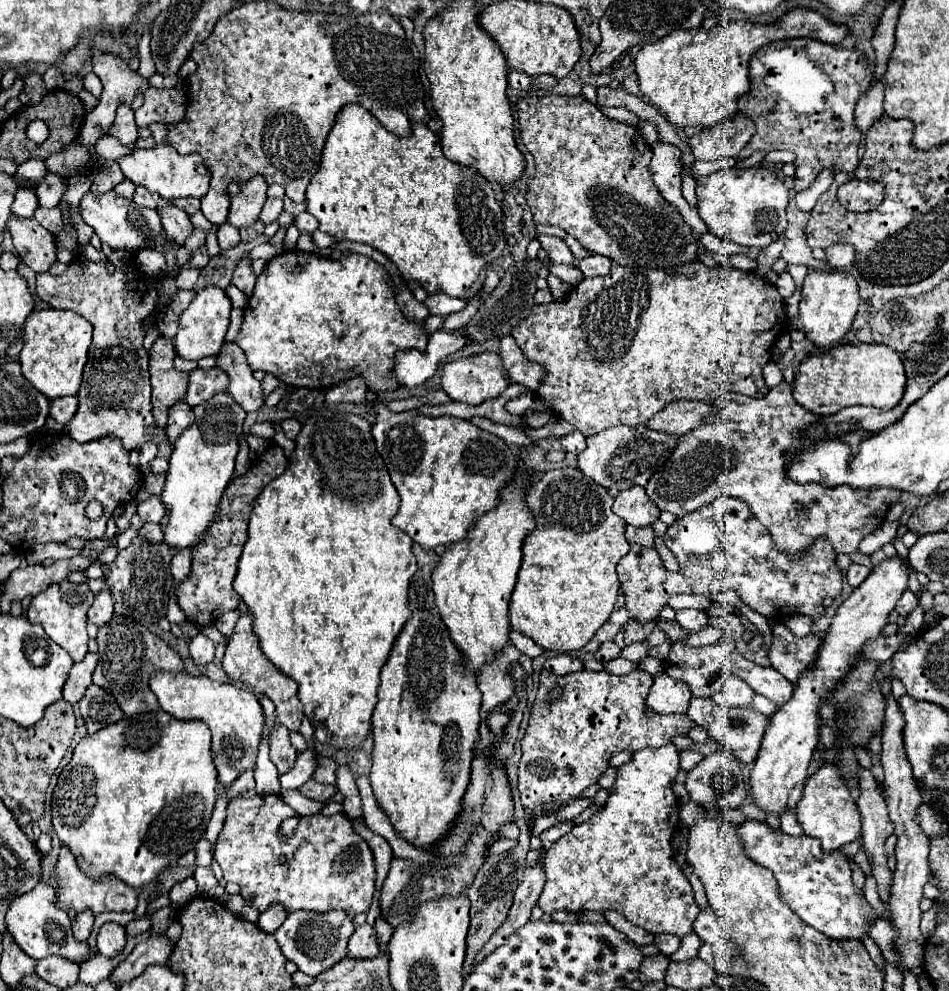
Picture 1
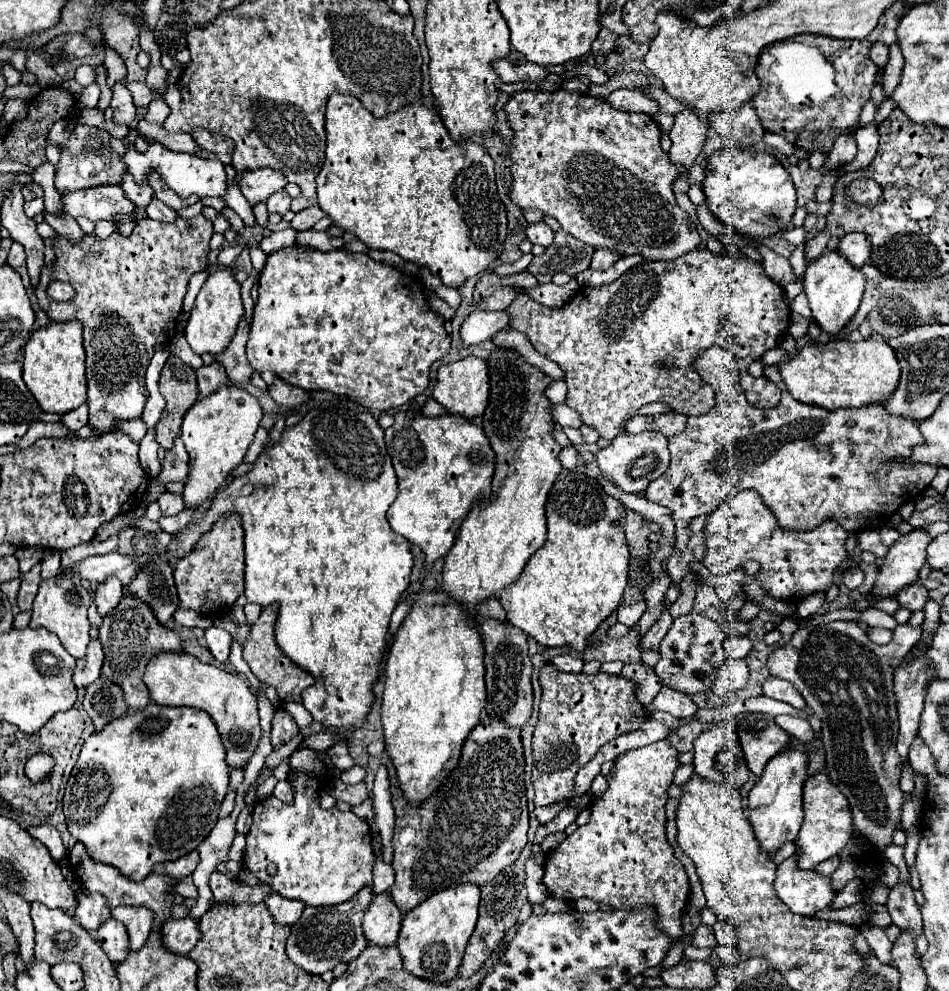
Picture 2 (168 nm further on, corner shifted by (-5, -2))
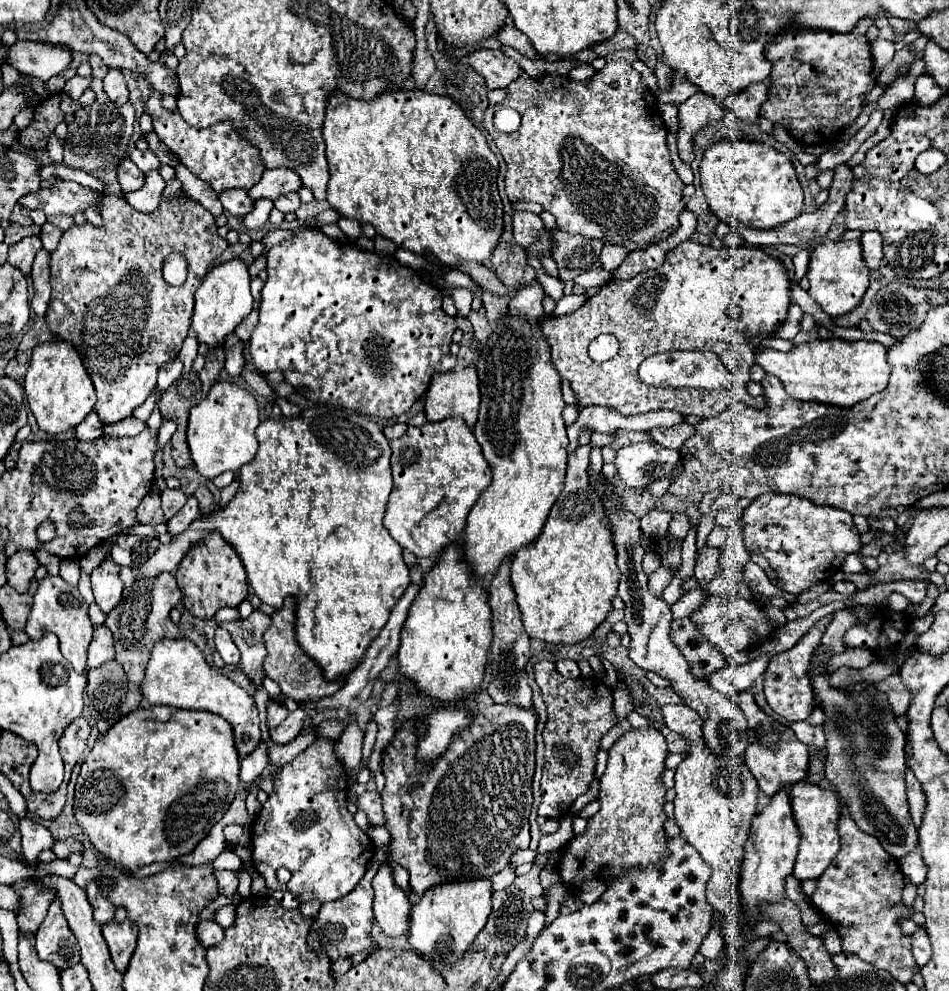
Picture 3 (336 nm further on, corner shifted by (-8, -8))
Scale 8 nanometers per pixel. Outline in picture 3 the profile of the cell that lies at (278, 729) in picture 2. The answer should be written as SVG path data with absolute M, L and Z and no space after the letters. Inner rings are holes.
M269 700L269 704L267 704L267 726L277 728L287 718L287 714L289 712L287 712L287 708L283 704Z

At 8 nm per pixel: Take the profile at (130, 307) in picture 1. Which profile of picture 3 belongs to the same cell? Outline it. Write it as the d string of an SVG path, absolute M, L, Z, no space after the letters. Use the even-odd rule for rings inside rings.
M105 196L105 210L101 210L103 228L91 224L71 226L63 232L59 248L51 252L51 302L45 312L49 330L69 340L83 358L83 364L97 390L95 412L103 424L113 424L129 418L137 406L141 406L157 384L157 372L167 362L179 356L183 340L187 338L195 290L201 286L213 260L229 246L219 238L217 224L211 212L201 204L189 200L165 202L153 214L141 214L133 210L121 196ZM179 252L187 258L187 282L171 286L163 278L163 264L169 254Z

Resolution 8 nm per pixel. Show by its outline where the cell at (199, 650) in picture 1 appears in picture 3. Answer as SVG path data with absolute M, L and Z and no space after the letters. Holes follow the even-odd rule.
M217 628L217 632L215 632L215 648L221 654L225 664L237 664L239 662L239 650L233 644L233 640L231 640L227 630Z

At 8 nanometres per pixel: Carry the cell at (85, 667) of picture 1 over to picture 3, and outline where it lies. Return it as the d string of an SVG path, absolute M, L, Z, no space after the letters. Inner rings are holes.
M105 626L95 628L93 640L89 644L89 660L87 660L87 670L99 668L105 662L111 662L115 658L115 648L113 648L113 636Z

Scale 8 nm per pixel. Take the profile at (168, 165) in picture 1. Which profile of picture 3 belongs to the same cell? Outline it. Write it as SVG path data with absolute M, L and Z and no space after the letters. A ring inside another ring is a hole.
M243 188L221 190L221 192L217 192L217 198L223 204L223 208L233 216L243 216L253 208L253 200L247 196L247 190L243 190Z

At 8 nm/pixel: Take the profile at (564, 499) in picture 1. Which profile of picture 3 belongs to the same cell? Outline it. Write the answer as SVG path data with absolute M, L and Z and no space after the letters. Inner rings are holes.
M589 444L571 454L575 468L567 468L565 486L553 504L541 536L533 546L521 548L511 564L511 586L521 610L527 634L547 644L577 644L587 640L593 630L613 610L617 582L617 550L613 530L605 522L605 510L599 494L587 478Z

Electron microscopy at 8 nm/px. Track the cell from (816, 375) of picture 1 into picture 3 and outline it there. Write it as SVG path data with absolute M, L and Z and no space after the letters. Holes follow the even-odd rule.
M839 338L813 340L795 346L791 352L759 350L755 362L767 374L777 376L783 382L785 392L795 400L831 404L839 408L851 408L871 394L885 390L891 374L885 346L879 342L845 342Z

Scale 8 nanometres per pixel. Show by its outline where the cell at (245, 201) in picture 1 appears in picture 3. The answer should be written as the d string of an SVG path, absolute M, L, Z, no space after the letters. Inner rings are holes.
M273 168L273 170L265 170L261 180L247 194L253 200L257 200L257 198L277 200L279 196L297 192L299 188L301 188L301 180L297 178L297 174L293 174L293 170Z

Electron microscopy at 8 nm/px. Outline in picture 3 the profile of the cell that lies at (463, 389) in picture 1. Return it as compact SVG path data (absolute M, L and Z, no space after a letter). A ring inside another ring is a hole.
M473 366L435 374L427 392L425 414L427 420L439 422L449 416L461 416L469 428L475 426L479 414L479 378Z

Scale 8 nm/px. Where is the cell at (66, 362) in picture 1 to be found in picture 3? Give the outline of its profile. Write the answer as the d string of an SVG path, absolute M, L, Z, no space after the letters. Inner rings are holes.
M51 340L37 344L25 374L25 398L31 412L37 418L41 430L49 434L67 432L77 426L95 406L95 388L83 366L83 360L75 346L67 340Z

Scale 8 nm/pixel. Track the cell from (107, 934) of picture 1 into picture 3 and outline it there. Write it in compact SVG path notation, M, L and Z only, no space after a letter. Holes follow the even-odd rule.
M129 918L125 922L109 922L103 926L103 938L107 940L113 964L119 972L125 972L137 942L137 924Z

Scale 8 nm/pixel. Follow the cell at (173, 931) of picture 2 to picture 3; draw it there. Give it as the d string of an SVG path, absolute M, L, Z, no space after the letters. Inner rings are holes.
M203 920L197 924L197 940L203 948L215 946L223 938L223 928L213 920Z

